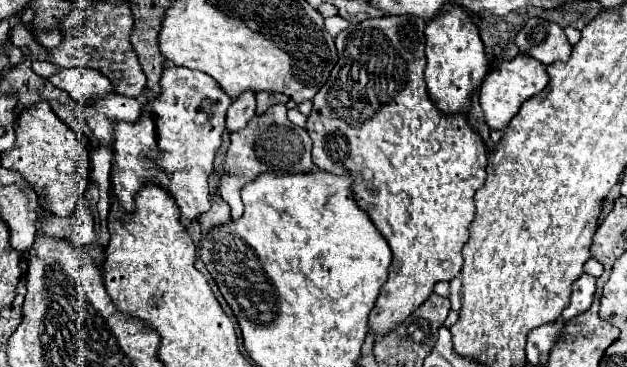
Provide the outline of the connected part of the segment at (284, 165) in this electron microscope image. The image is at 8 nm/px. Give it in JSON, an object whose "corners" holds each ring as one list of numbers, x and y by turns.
{"corners":[[285,104,271,106,265,114,261,114,261,120,265,120,265,124,259,126,255,116,243,130,231,132,231,146,225,154,225,174,219,178,219,194,231,206,231,216,235,220,243,214,243,202,239,194,241,188,261,172,301,174,315,168,315,164,311,162,311,138,307,130,289,122]]}

